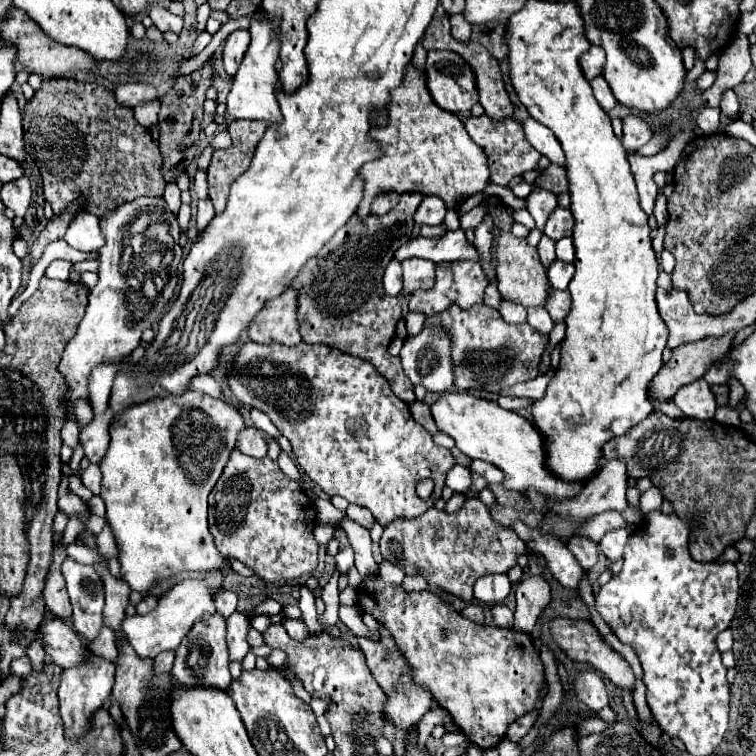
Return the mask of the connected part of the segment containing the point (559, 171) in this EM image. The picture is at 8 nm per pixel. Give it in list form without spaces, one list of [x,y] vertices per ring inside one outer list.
[[[550,163],[546,169],[538,169],[536,185],[552,193],[568,191],[568,179],[564,167],[556,167],[556,163]]]

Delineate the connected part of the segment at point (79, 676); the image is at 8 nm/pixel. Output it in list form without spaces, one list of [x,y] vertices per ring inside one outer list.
[[[98,655],[96,659],[92,659],[92,663],[80,663],[80,667],[70,667],[62,671],[58,697],[60,697],[60,715],[64,719],[68,737],[80,737],[88,733],[92,713],[102,707],[102,703],[108,699],[112,691],[112,679],[114,679],[114,663]]]

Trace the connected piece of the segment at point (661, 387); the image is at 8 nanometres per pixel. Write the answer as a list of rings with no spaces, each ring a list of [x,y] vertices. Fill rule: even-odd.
[[[730,331],[728,335],[722,337],[708,337],[696,343],[686,343],[676,347],[670,363],[664,365],[652,379],[650,395],[656,397],[658,401],[672,399],[678,387],[700,379],[712,363],[716,363],[728,353],[734,335],[736,333]]]

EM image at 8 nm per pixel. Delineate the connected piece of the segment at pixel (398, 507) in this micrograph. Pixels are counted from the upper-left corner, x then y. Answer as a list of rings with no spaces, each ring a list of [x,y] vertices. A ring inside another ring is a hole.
[[[304,341],[296,347],[280,343],[246,343],[234,357],[226,383],[238,401],[256,407],[270,417],[280,433],[292,443],[296,463],[318,487],[322,487],[322,491],[330,497],[340,495],[348,503],[370,509],[380,525],[388,525],[396,517],[418,517],[432,507],[442,495],[446,473],[456,463],[452,453],[434,445],[432,435],[412,419],[408,403],[392,393],[388,381],[376,371],[376,367],[340,349],[308,345]],[[422,479],[434,481],[434,491],[428,501],[416,495],[416,485]]]

